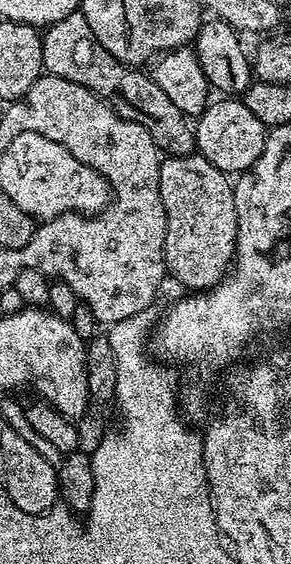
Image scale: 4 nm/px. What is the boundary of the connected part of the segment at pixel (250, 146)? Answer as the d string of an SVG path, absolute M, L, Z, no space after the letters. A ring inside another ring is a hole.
M228 96L220 101L224 102L213 101L195 119L196 150L223 174L239 176L262 156L266 128L262 120L258 120L258 116L254 116L250 108L246 108L243 100Z

